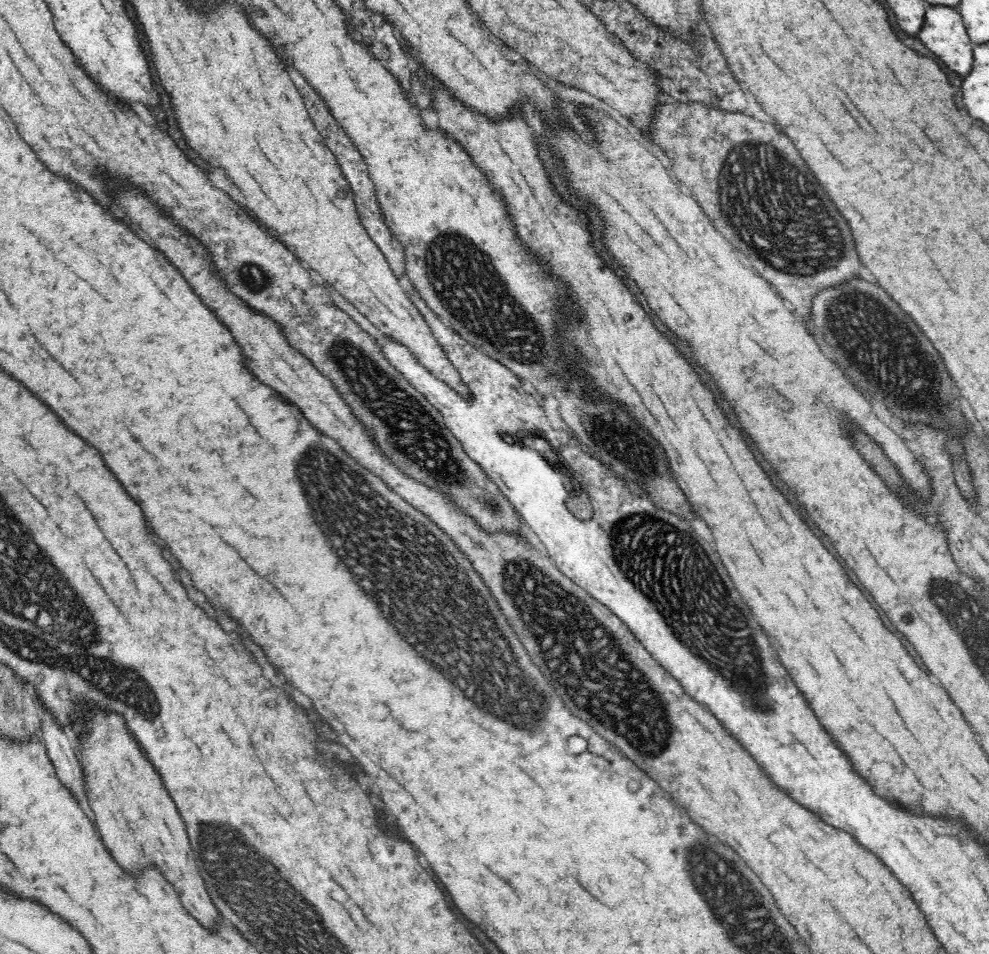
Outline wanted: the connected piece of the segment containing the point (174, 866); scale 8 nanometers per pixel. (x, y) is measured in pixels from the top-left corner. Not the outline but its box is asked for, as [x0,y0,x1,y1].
[78,710,222,928]

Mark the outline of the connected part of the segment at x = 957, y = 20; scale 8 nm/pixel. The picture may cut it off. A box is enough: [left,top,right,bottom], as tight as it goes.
[917,6,973,76]

